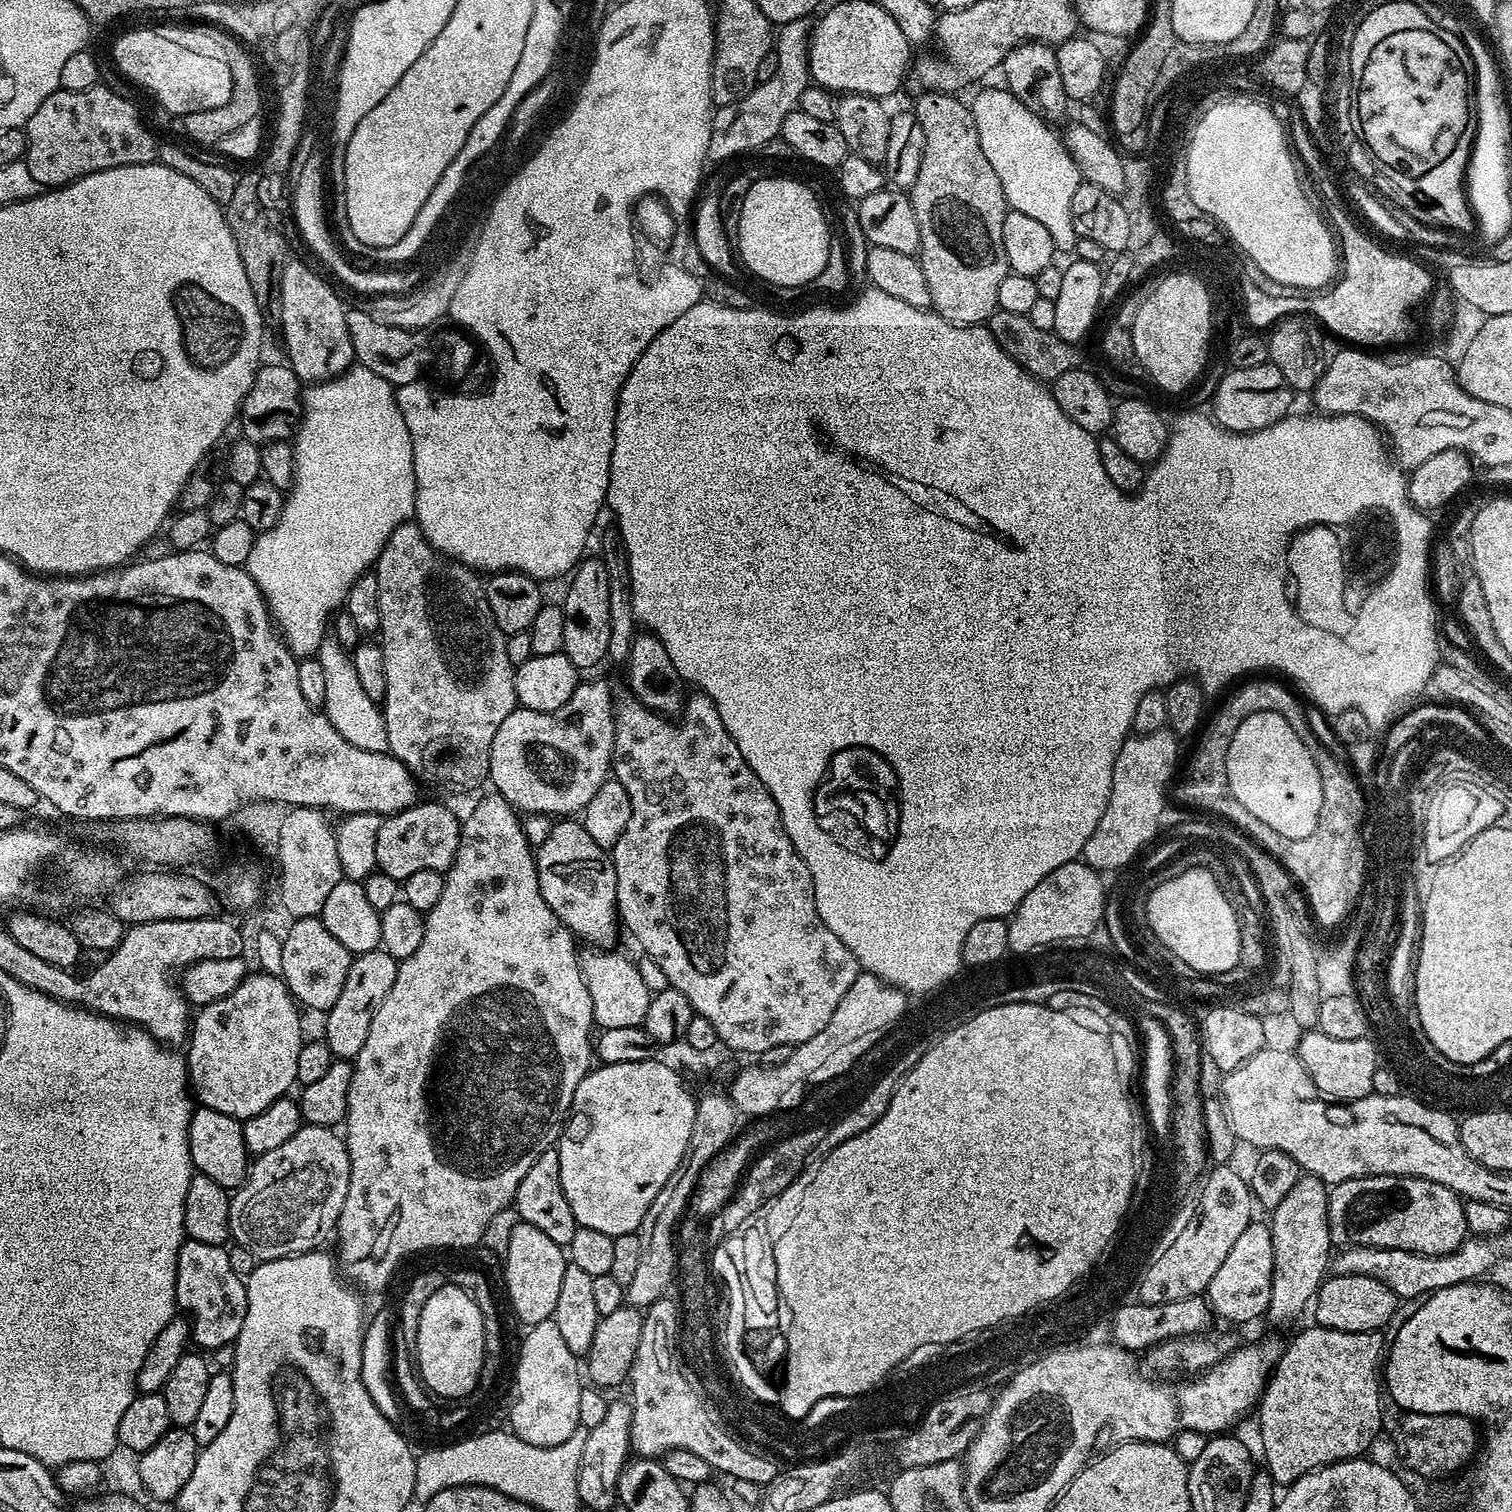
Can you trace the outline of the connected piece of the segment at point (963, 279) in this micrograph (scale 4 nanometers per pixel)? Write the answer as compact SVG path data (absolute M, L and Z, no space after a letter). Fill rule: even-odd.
M924 90L919 94L914 111L918 122L922 122L926 142L922 166L918 166L918 178L914 178L914 186L910 190L920 235L918 259L935 312L951 324L980 326L997 311L998 286L1002 286L1002 278L1006 278L1010 271L1006 250L1002 246L1002 222L1010 210L1008 199L1004 197L998 174L994 174L994 166L990 166L990 162L986 162L986 154L982 154L982 142L978 142L978 126L972 117L971 107L951 92Z

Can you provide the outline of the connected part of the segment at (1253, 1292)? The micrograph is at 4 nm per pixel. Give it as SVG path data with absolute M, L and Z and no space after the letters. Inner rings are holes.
M1253 1222L1242 1230L1242 1235L1230 1246L1226 1262L1218 1269L1218 1274L1210 1278L1206 1293L1208 1307L1217 1317L1244 1324L1247 1320L1256 1320L1267 1313L1270 1306L1270 1282L1274 1274L1274 1242L1272 1230L1267 1223Z

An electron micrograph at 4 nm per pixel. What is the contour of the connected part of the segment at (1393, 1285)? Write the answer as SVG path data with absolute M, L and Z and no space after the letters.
M1466 1238L1450 1254L1427 1256L1410 1250L1397 1248L1375 1248L1374 1246L1348 1246L1335 1253L1330 1268L1337 1276L1369 1276L1378 1278L1401 1301L1414 1298L1418 1294L1431 1294L1459 1284L1470 1284L1487 1277L1498 1258L1506 1252L1506 1244L1498 1238Z

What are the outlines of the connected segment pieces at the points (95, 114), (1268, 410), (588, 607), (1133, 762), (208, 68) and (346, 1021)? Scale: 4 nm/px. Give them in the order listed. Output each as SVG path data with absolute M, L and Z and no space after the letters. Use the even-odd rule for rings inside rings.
M97 86L90 90L66 90L60 88L34 114L22 128L28 140L28 149L24 152L22 163L30 170L34 182L51 190L68 184L71 180L82 178L86 174L94 174L98 170L110 170L118 166L138 166L151 164L158 156L158 143L152 137L150 129L144 125L140 112L124 96L111 92L105 86Z
M1272 363L1245 368L1229 367L1216 384L1211 415L1225 432L1257 432L1289 415L1294 389L1282 378L1282 370Z
M581 559L576 565L562 599L566 618L566 630L562 634L563 654L574 662L577 670L598 667L606 660L610 646L610 578L606 578L603 559L588 559Z
M1167 727L1156 733L1133 735L1125 740L1124 748L1114 762L1110 782L1110 802L1102 810L1102 819L1094 826L1094 834L1086 842L1082 859L1098 873L1104 870L1120 872L1161 831L1159 818L1166 805L1164 795L1180 756L1180 744L1175 732Z
M136 28L133 32L122 33L112 44L112 60L126 79L133 80L140 88L145 88L166 111L173 112L177 118L188 116L191 112L205 112L218 106L226 106L226 102L230 102L232 97L232 75L226 62L218 58L206 58L206 54L198 54L186 46L177 46L162 38L159 30L151 32L148 28Z
M383 950L362 952L353 959L350 974L346 974L346 986L342 986L342 994L338 1002L334 1002L334 1006L328 1012L324 1041L330 1046L335 1059L351 1061L358 1054L358 1050L362 1050L362 1045L366 1042L366 1034L370 1034L370 1022L378 1006L382 1006L382 998L386 998L386 994L390 994L390 986L394 986L397 963L389 952Z

